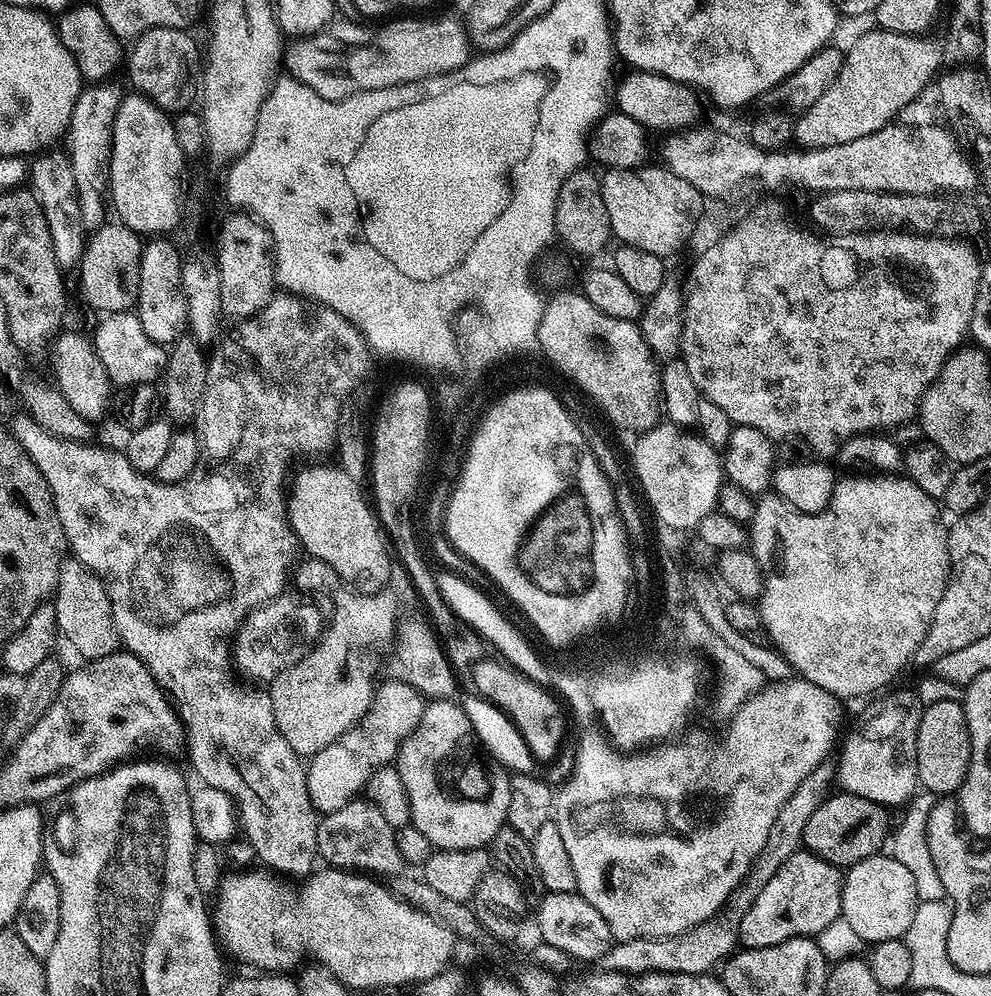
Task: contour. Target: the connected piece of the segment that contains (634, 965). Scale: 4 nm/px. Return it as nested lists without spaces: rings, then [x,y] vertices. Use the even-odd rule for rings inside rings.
[[[820,774],[807,776],[786,798],[782,810],[778,810],[778,818],[774,818],[774,826],[770,826],[770,835],[766,837],[766,846],[758,850],[758,858],[750,866],[750,870],[741,880],[740,885],[726,898],[726,902],[706,922],[698,922],[690,930],[673,936],[662,938],[634,938],[613,943],[603,956],[603,963],[611,971],[639,974],[641,972],[673,972],[674,974],[694,974],[702,976],[713,971],[716,963],[727,961],[728,957],[737,951],[740,944],[740,927],[742,918],[746,918],[746,910],[754,906],[754,898],[762,894],[762,886],[778,874],[782,862],[790,858],[795,852],[801,851],[804,842],[806,822],[810,822],[810,814],[818,810],[818,806],[826,798],[826,784]]]

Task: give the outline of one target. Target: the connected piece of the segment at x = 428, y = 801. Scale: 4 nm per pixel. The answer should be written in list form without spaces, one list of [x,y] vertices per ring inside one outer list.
[[[455,699],[431,701],[418,726],[400,741],[394,767],[406,788],[411,827],[430,838],[433,849],[491,845],[510,810],[510,772],[483,747]]]

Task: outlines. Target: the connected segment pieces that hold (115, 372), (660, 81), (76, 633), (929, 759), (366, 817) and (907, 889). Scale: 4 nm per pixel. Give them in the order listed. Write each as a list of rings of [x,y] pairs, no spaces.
[[[135,311],[109,312],[99,317],[100,325],[90,339],[98,358],[102,358],[102,366],[106,366],[106,374],[113,385],[127,390],[136,384],[155,385],[164,375],[164,367],[168,361],[168,348],[154,342],[154,338],[142,330],[142,322],[136,317]]]
[[[632,70],[629,73],[620,86],[615,87],[614,104],[622,114],[634,118],[634,122],[647,128],[649,133],[675,134],[693,127],[699,121],[696,119],[700,116],[701,97],[697,89],[653,72]]]
[[[65,558],[58,570],[56,579],[56,590],[54,593],[54,603],[58,614],[59,635],[68,639],[68,644],[80,656],[85,656],[85,661],[91,662],[101,660],[103,656],[110,656],[121,647],[120,635],[114,626],[112,617],[112,603],[108,597],[108,591],[104,584],[96,577],[95,572],[91,572],[81,560],[75,558]]]
[[[936,700],[920,714],[918,742],[916,743],[916,779],[923,791],[937,797],[950,796],[958,791],[970,766],[970,730],[966,722],[963,703],[956,700]]]
[[[367,798],[352,799],[342,810],[325,812],[316,826],[316,851],[325,865],[341,870],[355,870],[360,874],[391,878],[405,867],[402,854],[398,854],[397,829],[382,818],[382,810]]]
[[[877,853],[847,869],[844,876],[841,917],[857,931],[866,944],[901,939],[909,929],[914,910],[920,901],[920,889],[914,883],[910,870],[891,854]]]

